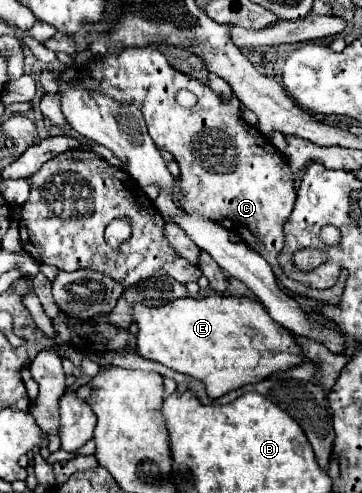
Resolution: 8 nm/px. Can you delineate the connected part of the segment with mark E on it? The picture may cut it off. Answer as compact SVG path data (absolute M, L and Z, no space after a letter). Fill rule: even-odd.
M208 294L200 300L178 298L158 308L134 304L132 318L138 326L138 354L200 380L210 400L240 386L256 384L272 372L292 368L302 360L302 350L294 344L292 334L276 324L260 302L240 296Z

